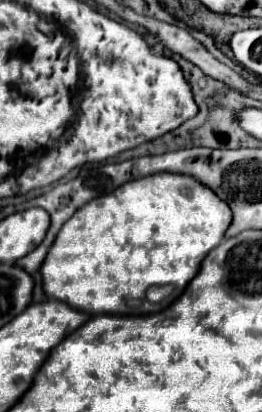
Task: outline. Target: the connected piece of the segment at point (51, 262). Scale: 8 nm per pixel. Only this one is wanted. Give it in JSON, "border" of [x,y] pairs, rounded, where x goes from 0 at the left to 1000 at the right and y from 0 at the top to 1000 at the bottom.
{"border":[[[599,420],[599,430],[553,430],[538,439],[492,439],[477,449],[462,449],[462,459],[439,459],[431,468],[401,473],[401,478],[370,478],[355,488],[340,488],[340,498],[317,498],[309,507],[294,507],[294,517],[233,551],[233,561],[218,566],[164,643],[156,643],[156,667],[164,667],[164,706],[179,711],[179,721],[218,726],[256,735],[263,745],[286,745],[332,765],[370,765],[370,760],[416,760],[416,765],[477,765],[485,760],[485,731],[492,726],[546,726],[553,706],[576,692],[668,692],[683,701],[706,701],[706,692],[752,667],[752,653],[775,633],[775,624],[844,590],[866,551],[882,541],[882,517],[874,502],[821,478],[821,468],[805,459],[782,459],[782,449],[737,439],[737,430],[691,430],[668,420]]]}

